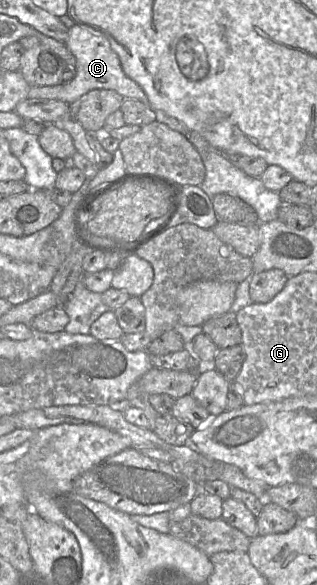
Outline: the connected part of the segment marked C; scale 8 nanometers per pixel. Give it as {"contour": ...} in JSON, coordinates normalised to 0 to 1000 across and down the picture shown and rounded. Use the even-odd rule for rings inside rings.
{"contour":[[[237,41],[218,50],[208,79],[240,101],[240,128],[221,138],[174,147],[98,149],[88,168],[189,171],[224,178],[268,159],[293,152],[347,152],[366,156],[388,168],[426,169],[470,179],[467,168],[451,152],[388,121],[379,101],[350,82],[344,68],[309,56],[293,56],[271,48]]]}

